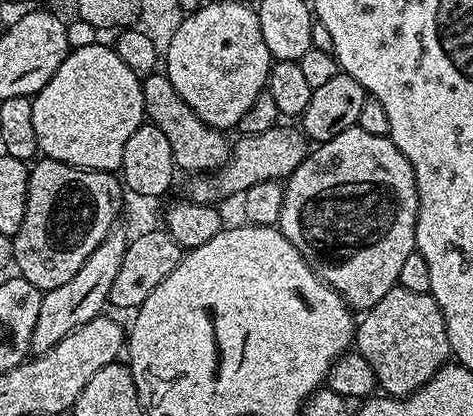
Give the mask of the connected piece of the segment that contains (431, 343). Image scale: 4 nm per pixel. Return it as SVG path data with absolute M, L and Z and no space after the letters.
M399 285L387 292L379 304L360 315L355 326L355 350L367 360L367 364L371 364L378 387L391 398L414 394L451 358L447 324L433 295L407 292L407 288Z

